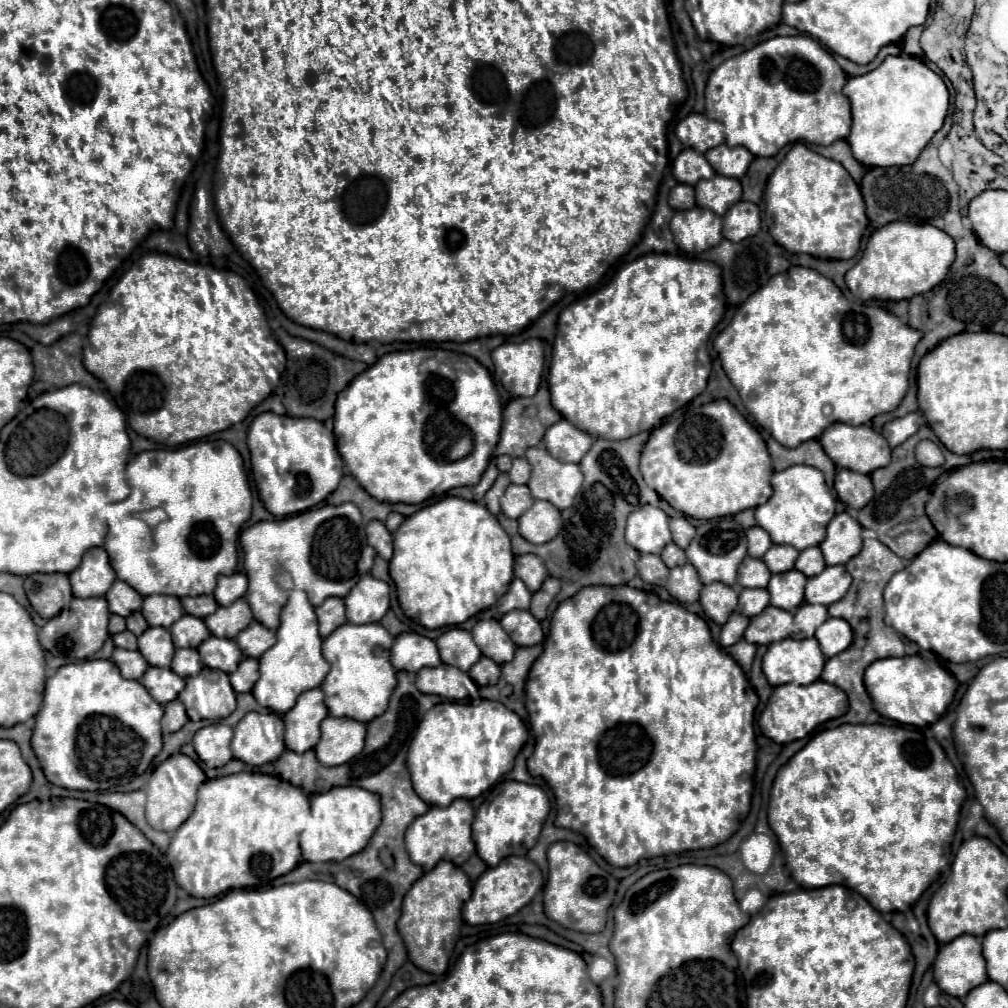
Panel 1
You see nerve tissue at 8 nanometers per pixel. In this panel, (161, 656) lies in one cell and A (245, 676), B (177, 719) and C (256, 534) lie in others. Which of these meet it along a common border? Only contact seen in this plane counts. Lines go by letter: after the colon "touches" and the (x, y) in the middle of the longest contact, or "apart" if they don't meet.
A: apart
B: apart
C: apart

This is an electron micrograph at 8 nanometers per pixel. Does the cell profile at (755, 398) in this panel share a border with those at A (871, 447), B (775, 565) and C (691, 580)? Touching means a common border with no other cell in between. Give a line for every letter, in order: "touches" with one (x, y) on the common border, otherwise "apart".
A: touches (844, 423)
B: apart
C: apart

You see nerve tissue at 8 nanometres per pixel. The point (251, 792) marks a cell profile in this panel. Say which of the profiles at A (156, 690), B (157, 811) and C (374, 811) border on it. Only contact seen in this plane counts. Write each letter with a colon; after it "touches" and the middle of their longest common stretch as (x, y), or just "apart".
A: apart
B: touches (192, 810)
C: touches (305, 831)

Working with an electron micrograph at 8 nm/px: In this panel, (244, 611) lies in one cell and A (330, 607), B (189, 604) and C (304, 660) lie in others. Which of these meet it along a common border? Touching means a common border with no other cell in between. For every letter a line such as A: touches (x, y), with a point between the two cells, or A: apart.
A: apart
B: touches (212, 612)
C: apart

